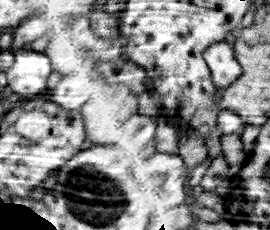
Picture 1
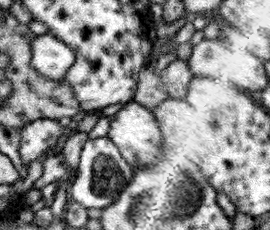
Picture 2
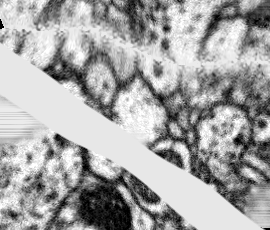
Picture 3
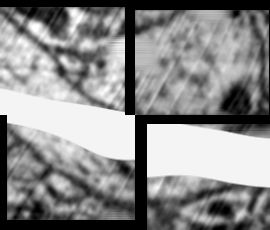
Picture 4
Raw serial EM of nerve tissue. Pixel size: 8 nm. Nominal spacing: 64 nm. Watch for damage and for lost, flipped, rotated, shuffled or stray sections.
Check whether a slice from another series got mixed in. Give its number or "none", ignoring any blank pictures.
4

